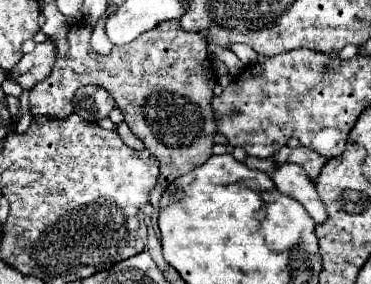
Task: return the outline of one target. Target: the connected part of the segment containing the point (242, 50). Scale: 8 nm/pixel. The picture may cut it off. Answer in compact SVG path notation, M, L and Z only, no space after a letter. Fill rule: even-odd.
M236 43L231 45L230 49L239 57L245 66L249 66L257 60L257 53L248 45Z

